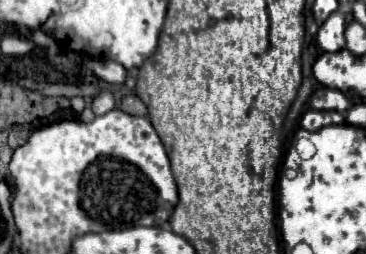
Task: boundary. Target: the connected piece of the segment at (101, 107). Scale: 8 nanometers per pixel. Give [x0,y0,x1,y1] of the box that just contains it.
[92,90,116,116]

